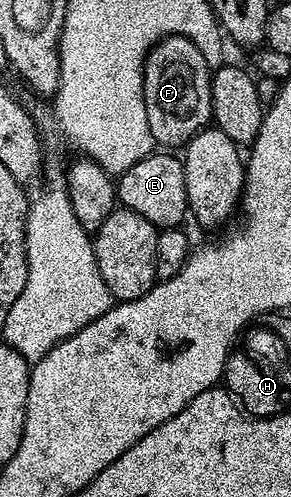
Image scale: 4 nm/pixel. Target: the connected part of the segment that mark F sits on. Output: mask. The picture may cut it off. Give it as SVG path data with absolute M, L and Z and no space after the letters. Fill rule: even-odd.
M169 35L148 53L142 70L144 109L148 113L148 129L159 148L185 148L193 135L211 126L214 117L211 78L212 69L204 61L204 53L188 37Z

